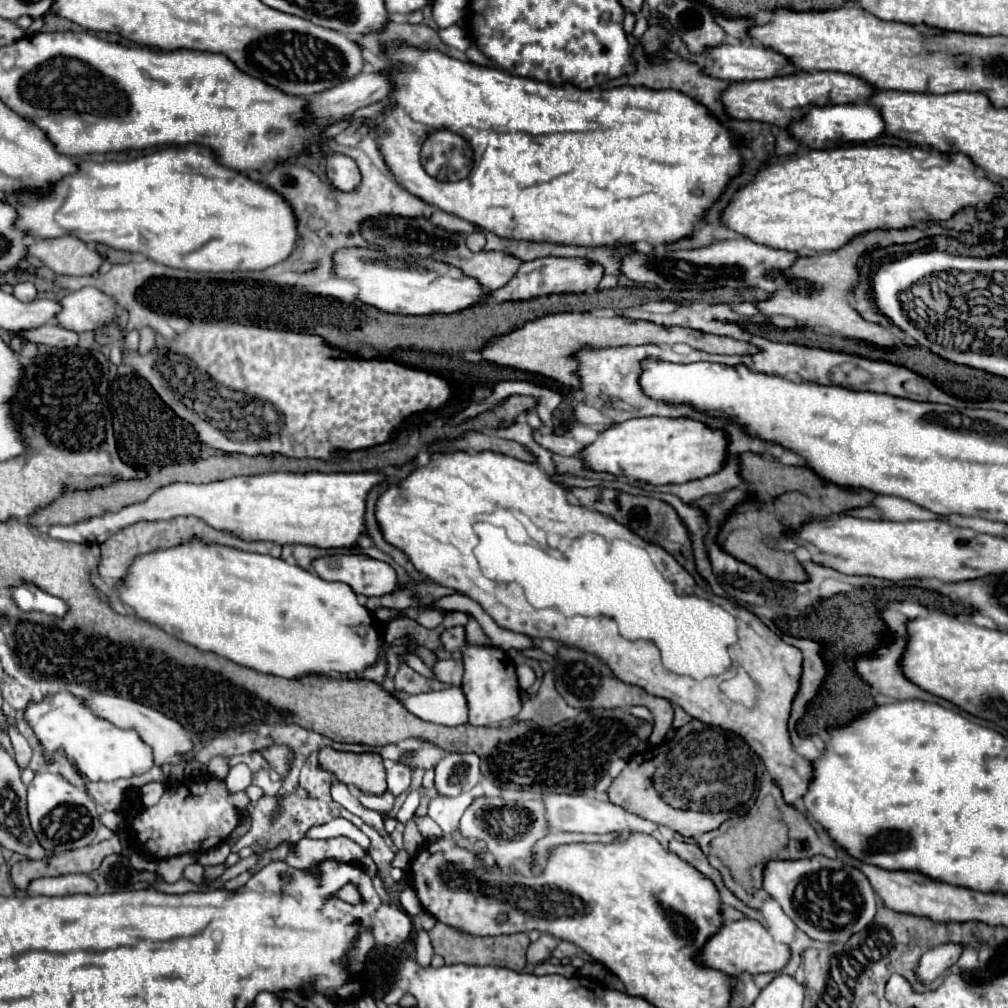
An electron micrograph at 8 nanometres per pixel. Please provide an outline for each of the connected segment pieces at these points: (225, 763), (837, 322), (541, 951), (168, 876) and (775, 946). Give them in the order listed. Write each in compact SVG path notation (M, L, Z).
M215 756L209 764L207 764L209 772L213 776L219 776L219 778L225 778L227 772L229 772L229 758L227 756Z
M929 224L929 226L921 226L921 228L903 228L903 230L871 230L871 232L863 232L855 238L851 238L845 246L841 246L839 250L833 252L825 252L825 254L815 254L815 256L799 256L793 266L789 266L787 270L777 270L773 272L773 282L775 282L775 292L771 298L757 302L757 310L761 314L781 314L781 316L789 316L793 320L799 320L807 326L821 326L827 328L835 334L841 336L849 336L855 340L863 340L869 344L877 344L877 346L895 346L893 336L889 330L885 330L879 324L871 324L867 320L863 320L857 310L847 302L847 292L853 284L857 284L857 276L859 270L855 266L857 258L861 256L861 252L865 252L867 248L875 248L875 246L891 246L891 244L905 244L905 242L917 242L923 236L935 236L935 234L949 234L955 238L965 238L961 232L955 234L953 230L949 232L947 228L939 226L939 224Z
M541 934L541 938L529 946L529 950L527 950L527 962L529 964L541 964L541 962L545 962L551 956L551 952L553 952L555 946L557 946L557 938L553 938L551 934Z
M181 854L181 856L173 856L167 860L159 860L157 862L157 874L165 880L165 882L177 882L183 878L183 870L185 866L193 864L195 856L193 854Z
M739 920L739 922L723 922L719 932L707 938L707 942L695 954L695 962L713 970L719 970L731 978L739 978L741 974L765 974L779 972L789 960L789 946L781 942L773 942L771 934L757 920Z

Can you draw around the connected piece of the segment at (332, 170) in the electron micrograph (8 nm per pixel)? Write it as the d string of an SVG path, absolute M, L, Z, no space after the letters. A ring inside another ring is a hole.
M327 154L325 160L325 174L335 188L349 192L359 184L359 168L353 158L345 154Z

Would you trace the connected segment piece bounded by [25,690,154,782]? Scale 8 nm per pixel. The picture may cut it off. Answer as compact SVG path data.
M59 690L53 696L45 698L39 704L31 704L25 710L25 720L33 726L35 736L43 746L45 758L53 758L55 750L65 750L67 758L75 762L77 770L83 772L89 780L117 780L131 778L138 772L147 772L153 765L151 748L145 744L133 730L119 730L111 722L95 718L91 710L83 710L71 692Z

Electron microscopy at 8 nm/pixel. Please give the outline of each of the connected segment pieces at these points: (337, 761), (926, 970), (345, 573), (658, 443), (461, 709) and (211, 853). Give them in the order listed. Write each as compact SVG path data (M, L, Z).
M321 748L319 762L325 770L331 770L343 784L355 784L367 794L385 792L385 766L383 758L375 752L339 752L333 748Z
M945 942L927 950L917 966L917 976L921 982L931 982L949 970L961 956L963 946L957 942Z
M329 554L313 560L313 570L319 578L343 582L355 594L385 596L395 590L397 574L381 560L365 554Z
M631 418L603 430L595 442L579 454L585 468L627 476L653 486L681 484L715 474L725 460L727 440L723 432L711 430L691 418Z
M449 686L445 690L429 690L421 694L395 692L395 698L403 702L405 708L421 720L445 726L467 724L467 700L459 686Z
M223 842L223 844L219 844L219 846L215 846L215 848L207 850L207 852L203 852L201 856L197 856L197 864L201 864L201 866L215 866L215 864L223 864L223 862L227 860L229 852L231 852L229 844L225 844L225 842Z

